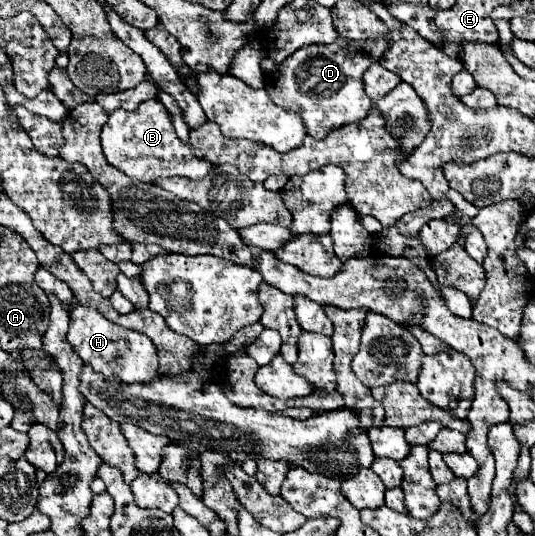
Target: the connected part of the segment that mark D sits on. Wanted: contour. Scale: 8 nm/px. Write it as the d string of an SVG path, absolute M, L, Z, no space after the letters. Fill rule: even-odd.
M337 38L329 46L305 46L289 56L285 62L277 64L275 72L265 76L265 90L269 98L287 110L301 116L307 134L315 140L323 140L331 130L345 124L355 124L367 116L373 102L365 94L361 76L363 72L379 60L379 56L389 48L389 40L349 40Z

